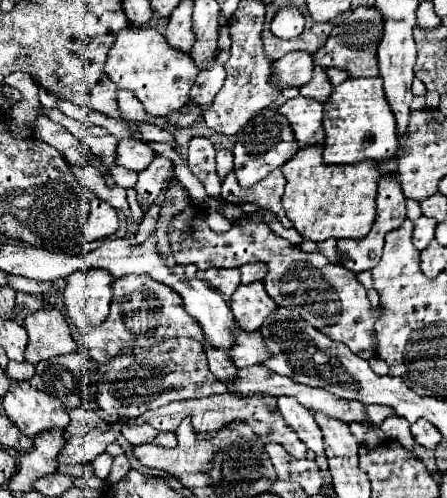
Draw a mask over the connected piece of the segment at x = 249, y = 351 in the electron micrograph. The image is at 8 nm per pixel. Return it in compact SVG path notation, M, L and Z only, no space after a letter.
M236 332L234 346L230 350L230 358L236 368L246 368L260 364L260 360L268 358L268 352L264 352L264 340L260 332Z

